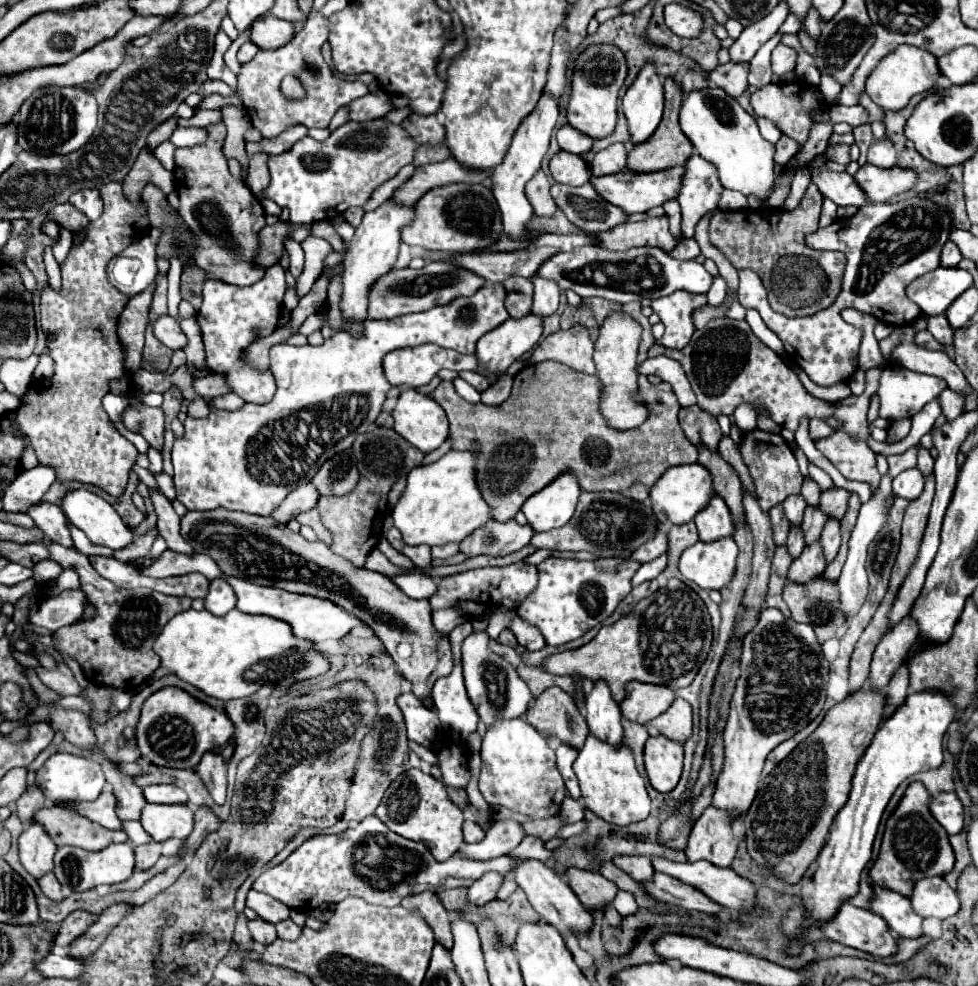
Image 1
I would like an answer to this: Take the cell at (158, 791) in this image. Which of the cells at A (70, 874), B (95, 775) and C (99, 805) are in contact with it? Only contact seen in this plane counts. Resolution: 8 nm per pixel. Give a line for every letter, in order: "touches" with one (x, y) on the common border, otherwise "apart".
A: apart
B: apart
C: apart

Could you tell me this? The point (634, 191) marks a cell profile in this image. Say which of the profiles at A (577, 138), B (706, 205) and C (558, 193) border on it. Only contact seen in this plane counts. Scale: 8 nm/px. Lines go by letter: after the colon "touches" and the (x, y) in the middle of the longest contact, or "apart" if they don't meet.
A: apart
B: touches (681, 181)
C: touches (606, 200)

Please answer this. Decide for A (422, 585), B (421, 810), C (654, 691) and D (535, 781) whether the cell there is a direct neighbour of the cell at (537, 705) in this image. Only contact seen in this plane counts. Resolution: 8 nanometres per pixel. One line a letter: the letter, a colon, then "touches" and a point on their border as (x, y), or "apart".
A: apart
B: apart
C: apart
D: touches (534, 726)

